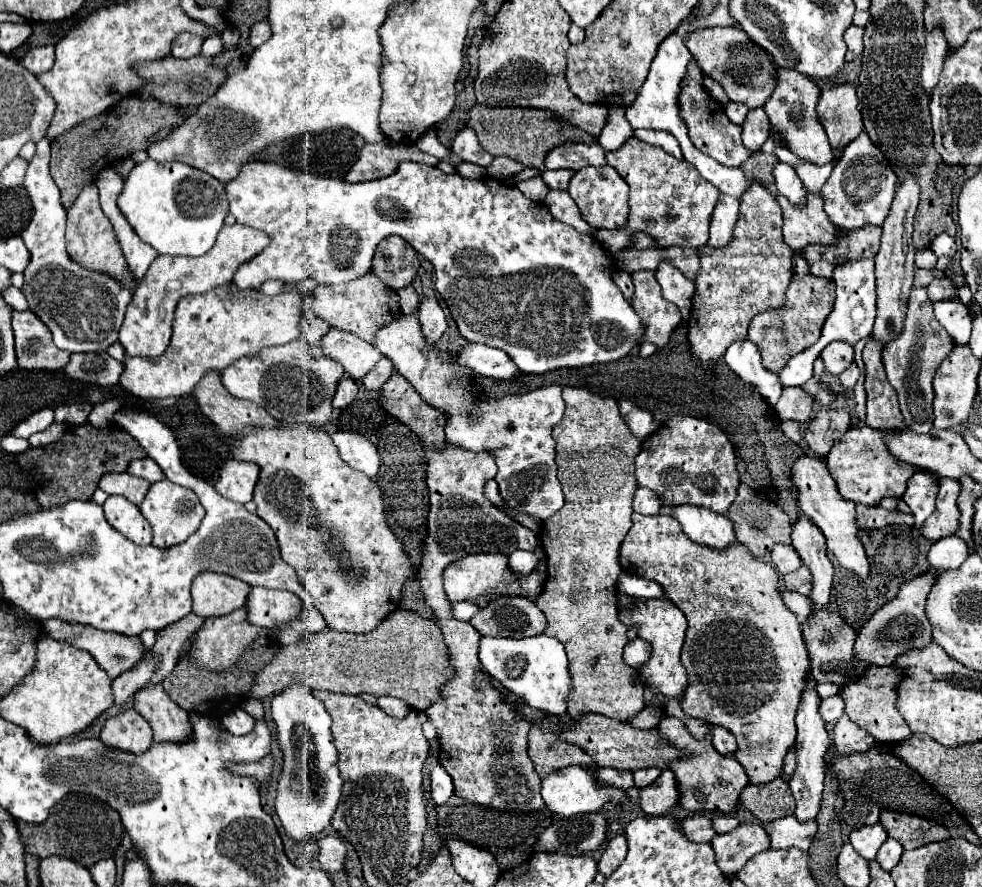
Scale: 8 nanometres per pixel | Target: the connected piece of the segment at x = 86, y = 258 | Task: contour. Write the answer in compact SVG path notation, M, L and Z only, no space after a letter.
M87 183L71 209L67 211L67 251L73 261L93 267L95 271L105 271L107 275L117 275L119 279L129 279L129 269L125 267L125 259L121 255L121 247L113 235L113 227L105 213L99 207L97 185Z

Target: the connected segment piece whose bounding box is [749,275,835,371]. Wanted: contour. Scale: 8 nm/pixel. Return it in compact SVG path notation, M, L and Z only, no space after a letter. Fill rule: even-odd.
M805 275L793 277L787 289L787 301L781 309L771 309L753 317L749 325L749 339L759 347L763 367L769 371L781 371L789 357L801 353L803 349L811 347L819 339L819 331L833 309L833 281L825 277Z

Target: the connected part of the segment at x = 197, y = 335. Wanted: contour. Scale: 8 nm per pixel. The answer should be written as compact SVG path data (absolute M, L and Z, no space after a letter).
M227 283L201 295L187 295L177 303L167 351L157 359L125 357L119 385L141 399L187 395L201 381L205 371L221 371L243 355L257 353L261 347L283 345L297 339L301 333L301 313L299 293L269 297L257 289L239 289L235 283Z

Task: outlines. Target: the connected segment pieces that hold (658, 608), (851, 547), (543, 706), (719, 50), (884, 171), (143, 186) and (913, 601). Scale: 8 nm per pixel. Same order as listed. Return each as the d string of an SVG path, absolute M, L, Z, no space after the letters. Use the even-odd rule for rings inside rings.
M633 597L633 607L619 611L619 621L629 629L637 629L637 635L651 645L651 657L649 661L635 669L635 674L643 685L647 685L655 695L663 695L665 703L669 699L681 701L685 695L685 689L689 685L687 681L687 671L679 659L681 647L685 641L685 631L687 631L687 619L677 609L669 599L637 599Z
M801 455L793 467L793 485L797 489L797 503L799 503L799 511L803 515L809 517L809 521L825 535L827 539L827 551L837 557L837 561L849 569L855 571L859 577L867 577L869 575L869 561L867 555L863 551L863 545L859 541L859 533L857 527L853 523L855 517L855 503L849 503L847 499L841 499L839 491L837 491L837 483L833 483L831 475L827 473L825 463L819 457L811 457L811 455Z
M549 635L505 639L505 637L481 637L481 663L483 669L513 693L525 705L545 711L549 715L565 715L567 699L571 695L571 677L565 647L561 641Z
M707 27L689 33L685 41L693 59L703 73L711 75L729 95L731 101L745 103L749 109L763 107L773 93L771 73L777 69L773 61L761 51L755 43L749 43L749 37L739 27Z
M863 131L857 139L853 139L843 149L841 161L835 165L827 183L821 189L825 213L827 213L829 221L835 227L841 227L847 231L859 229L865 225L881 227L881 223L885 221L885 217L889 213L897 181L899 179L893 173L893 169L889 167L887 157L877 147L873 147L873 141Z
M145 159L137 163L125 179L125 187L117 197L117 207L131 229L149 243L159 255L205 255L227 215L225 187L215 177L179 161L159 163Z
M929 569L923 575L917 575L899 589L899 595L893 601L889 601L871 615L871 619L859 629L855 641L855 653L859 659L869 665L893 665L899 655L911 649L923 649L933 641L931 623L925 615L925 601L931 587L935 585L935 579L937 569Z

